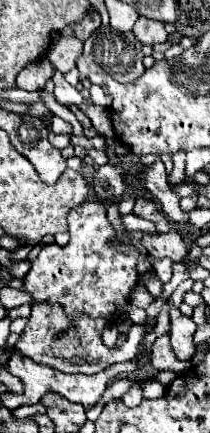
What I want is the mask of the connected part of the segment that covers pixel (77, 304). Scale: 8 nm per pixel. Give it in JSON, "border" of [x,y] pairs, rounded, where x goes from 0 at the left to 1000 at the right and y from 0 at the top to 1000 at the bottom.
{"border":[[[405,464],[362,483],[348,483],[324,501],[319,515],[329,522],[324,536],[338,543],[333,554],[310,570],[281,570],[271,561],[233,561],[205,566],[176,598],[148,607],[138,630],[110,640],[110,667],[138,672],[157,681],[167,695],[233,695],[233,700],[290,700],[310,709],[310,718],[338,732],[376,732],[376,723],[414,723],[433,732],[490,732],[490,727],[576,727],[586,704],[614,695],[614,677],[624,663],[652,654],[652,598],[690,594],[700,580],[671,570],[662,552],[671,552],[671,533],[614,538],[633,566],[605,570],[586,566],[586,575],[548,575],[519,566],[519,552],[567,543],[548,538],[548,529],[529,524],[529,515],[510,510],[500,497],[500,473],[471,464]]]}

